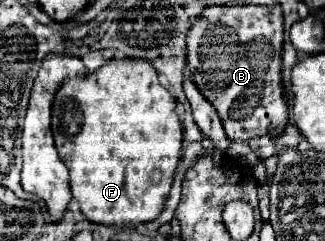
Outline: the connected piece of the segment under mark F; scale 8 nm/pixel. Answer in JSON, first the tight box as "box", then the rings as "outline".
{"box":[52,59,182,225],"outline":[[[108,59],[94,73],[88,73],[84,77],[68,77],[66,81],[62,81],[62,85],[58,87],[58,91],[54,95],[54,103],[52,103],[52,135],[54,135],[58,155],[70,171],[72,197],[78,201],[80,211],[86,215],[88,221],[106,223],[106,225],[138,225],[138,223],[152,221],[160,215],[160,211],[164,209],[164,203],[168,199],[172,181],[174,181],[178,159],[182,157],[182,123],[180,123],[178,115],[174,113],[174,105],[176,105],[176,99],[170,95],[170,91],[166,87],[162,87],[158,73],[156,73],[152,61],[148,61],[148,59]]]}

